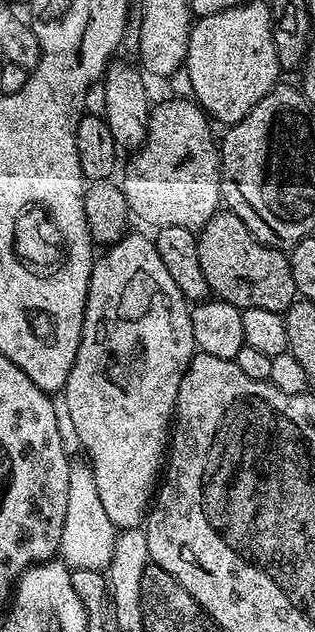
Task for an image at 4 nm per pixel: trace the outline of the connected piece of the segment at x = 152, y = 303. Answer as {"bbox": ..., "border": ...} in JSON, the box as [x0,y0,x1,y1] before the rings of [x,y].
{"bbox":[64,233,196,529],"border":[[[127,233],[120,242],[114,244],[113,247],[105,248],[97,256],[90,274],[88,297],[84,309],[84,325],[82,326],[80,345],[76,349],[76,361],[68,373],[68,381],[64,388],[68,410],[70,410],[72,421],[76,425],[76,437],[85,458],[89,460],[89,465],[94,471],[96,490],[100,495],[101,504],[104,505],[104,510],[108,513],[112,525],[117,529],[141,528],[143,526],[148,508],[151,506],[156,488],[160,483],[160,472],[163,470],[164,460],[168,455],[168,440],[172,435],[172,420],[176,415],[178,390],[180,389],[182,374],[186,372],[191,359],[196,354],[194,338],[192,337],[190,307],[187,299],[182,296],[180,289],[176,289],[176,281],[172,281],[168,269],[164,269],[164,261],[160,261],[160,253],[156,249],[153,238],[147,237],[145,239],[142,235],[134,234]]]}

